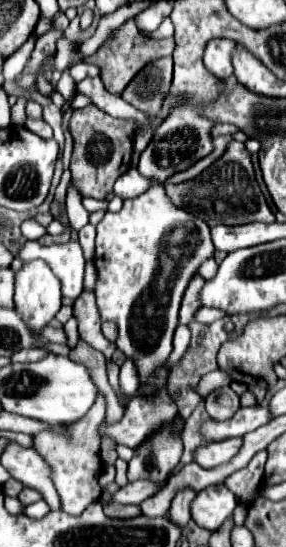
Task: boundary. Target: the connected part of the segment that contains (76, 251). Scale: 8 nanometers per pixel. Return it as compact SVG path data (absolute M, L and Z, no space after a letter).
M71 240L61 246L41 246L39 242L23 242L19 246L17 258L21 262L33 258L45 260L51 266L51 270L57 274L65 298L75 300L83 292L85 258L79 242Z

